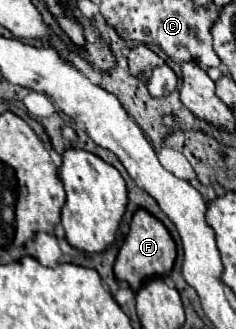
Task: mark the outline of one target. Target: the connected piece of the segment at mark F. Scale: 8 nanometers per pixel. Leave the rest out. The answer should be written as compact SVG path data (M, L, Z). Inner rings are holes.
M138 209L132 217L130 233L124 245L120 247L114 263L116 277L122 281L128 281L128 285L136 291L148 277L166 277L172 271L174 259L176 259L176 243L170 231L152 213L148 213L146 209Z

